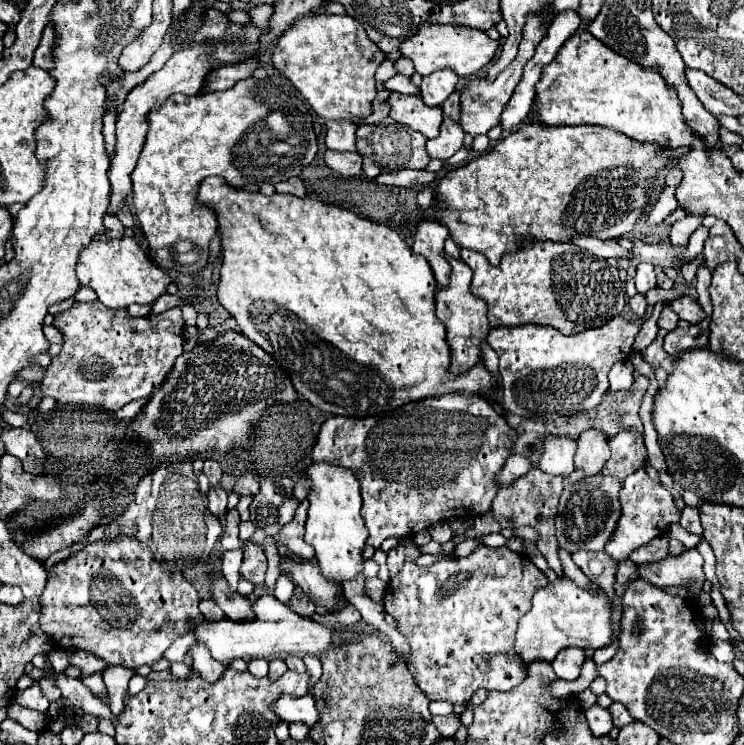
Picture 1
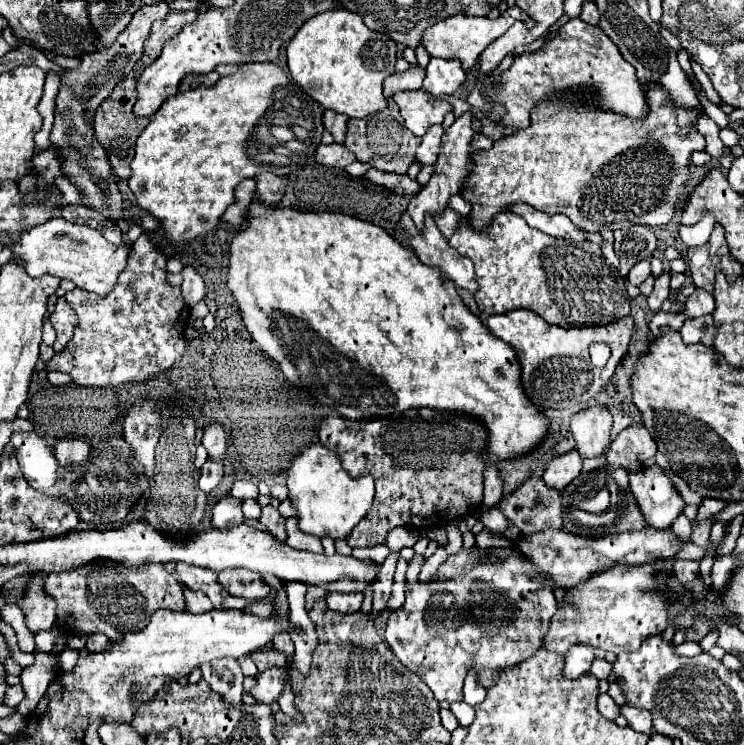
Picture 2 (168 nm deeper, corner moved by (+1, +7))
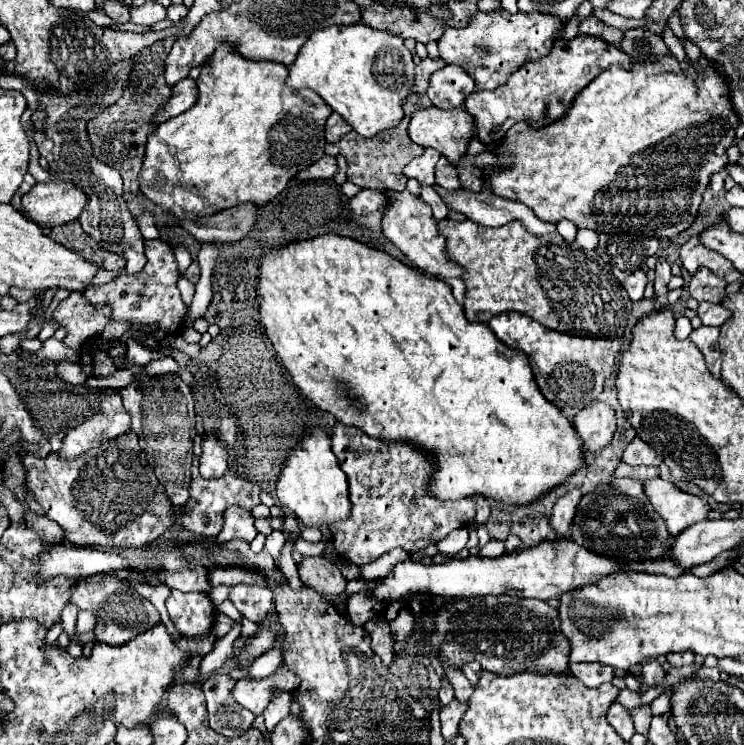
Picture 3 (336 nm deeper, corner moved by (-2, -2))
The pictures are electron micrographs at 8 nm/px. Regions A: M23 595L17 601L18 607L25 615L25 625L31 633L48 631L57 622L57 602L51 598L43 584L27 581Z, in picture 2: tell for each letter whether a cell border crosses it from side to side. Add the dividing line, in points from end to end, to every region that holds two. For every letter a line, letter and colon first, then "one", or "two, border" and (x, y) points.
A: one

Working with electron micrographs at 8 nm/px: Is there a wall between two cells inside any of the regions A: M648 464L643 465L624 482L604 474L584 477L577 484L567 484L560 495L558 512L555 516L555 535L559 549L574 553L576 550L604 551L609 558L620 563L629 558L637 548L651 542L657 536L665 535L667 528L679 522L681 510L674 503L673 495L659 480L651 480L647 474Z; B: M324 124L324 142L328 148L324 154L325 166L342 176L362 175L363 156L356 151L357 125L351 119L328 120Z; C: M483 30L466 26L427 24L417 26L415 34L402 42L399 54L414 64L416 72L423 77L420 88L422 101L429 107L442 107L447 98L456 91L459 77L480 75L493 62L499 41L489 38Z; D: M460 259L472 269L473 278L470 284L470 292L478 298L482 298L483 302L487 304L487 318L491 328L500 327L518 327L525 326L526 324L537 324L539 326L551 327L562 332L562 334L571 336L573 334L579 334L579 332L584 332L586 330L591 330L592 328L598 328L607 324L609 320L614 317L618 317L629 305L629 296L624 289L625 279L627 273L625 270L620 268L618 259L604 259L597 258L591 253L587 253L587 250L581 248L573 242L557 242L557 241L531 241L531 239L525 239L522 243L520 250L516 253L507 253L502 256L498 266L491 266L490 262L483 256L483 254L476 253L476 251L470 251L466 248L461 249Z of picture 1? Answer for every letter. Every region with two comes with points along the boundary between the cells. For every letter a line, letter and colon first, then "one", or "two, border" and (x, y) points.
A: two, border (623, 483), (618, 494), (620, 510), (613, 532), (606, 539), (603, 550)
B: two, border (328, 149), (342, 150), (355, 151)
C: two, border (423, 77), (442, 68), (449, 68), (458, 77)
D: one

